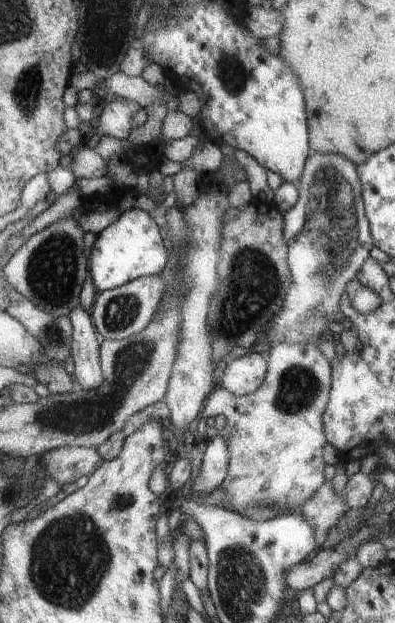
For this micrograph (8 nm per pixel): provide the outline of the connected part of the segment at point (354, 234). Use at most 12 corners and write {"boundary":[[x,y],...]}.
{"boundary":[[310,154],[284,212],[292,286],[270,346],[322,318],[376,246],[356,164]]}

